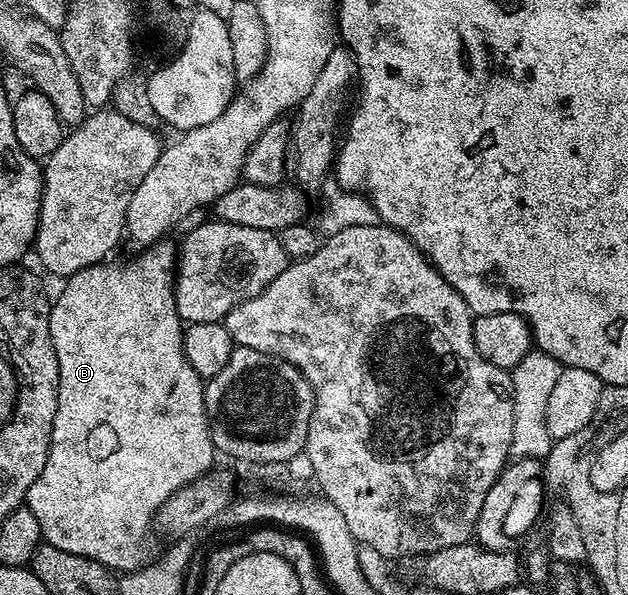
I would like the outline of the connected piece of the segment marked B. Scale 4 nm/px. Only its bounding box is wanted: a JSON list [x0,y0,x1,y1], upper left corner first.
[26,241,218,573]

